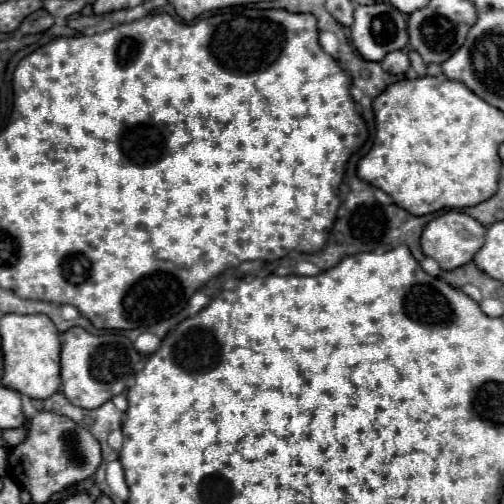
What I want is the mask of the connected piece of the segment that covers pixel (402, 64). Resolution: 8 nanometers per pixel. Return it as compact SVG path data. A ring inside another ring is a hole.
M395 50L395 52L389 52L383 60L381 60L381 68L389 74L405 74L409 70L409 58L405 52L401 50Z

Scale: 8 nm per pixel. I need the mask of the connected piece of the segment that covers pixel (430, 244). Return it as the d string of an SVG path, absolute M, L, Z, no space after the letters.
M457 210L443 212L435 220L431 220L421 234L423 254L435 258L443 270L455 270L459 266L469 264L477 254L477 250L483 246L483 242L485 242L485 226L475 218L471 218L469 214Z

